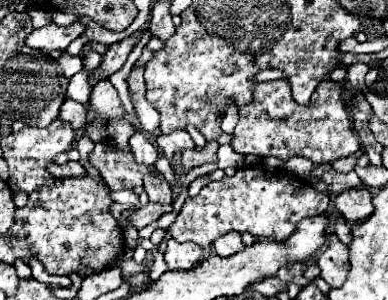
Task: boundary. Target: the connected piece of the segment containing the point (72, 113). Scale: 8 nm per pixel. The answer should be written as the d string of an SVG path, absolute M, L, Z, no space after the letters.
M65 99L61 111L59 111L59 119L63 119L65 123L69 123L75 131L83 129L89 121L87 121L87 107L73 101L73 99Z

